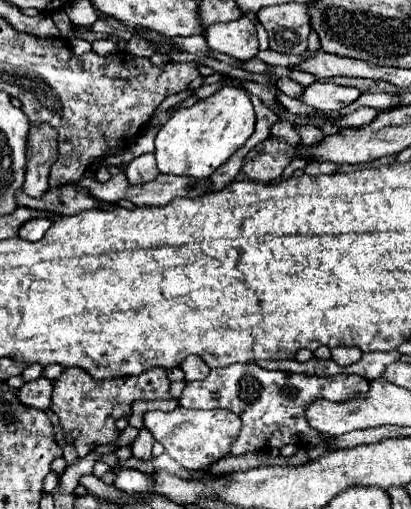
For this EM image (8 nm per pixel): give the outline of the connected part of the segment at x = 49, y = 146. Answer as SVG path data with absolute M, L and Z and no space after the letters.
M31 124L29 132L29 164L23 192L31 198L41 198L49 186L49 170L57 156L57 130L49 124Z

